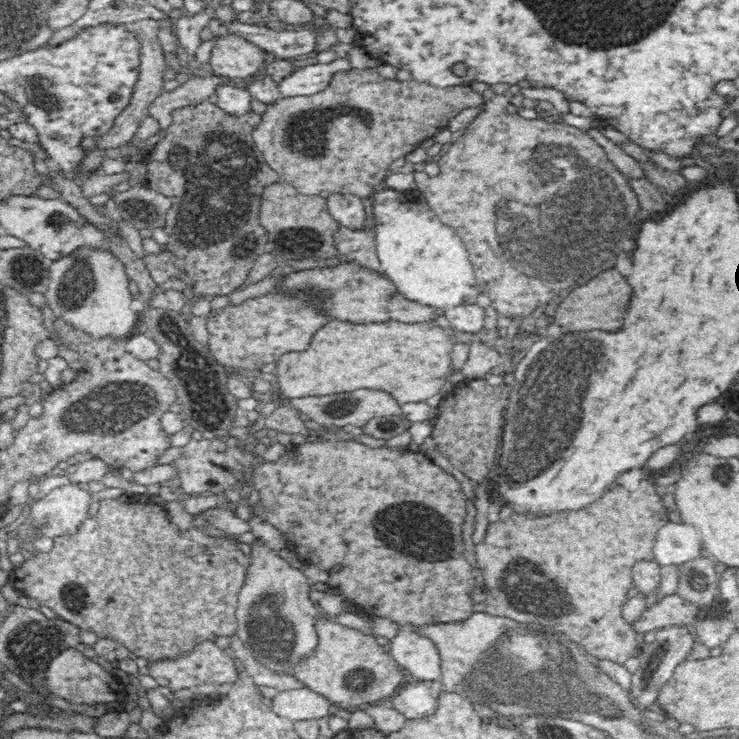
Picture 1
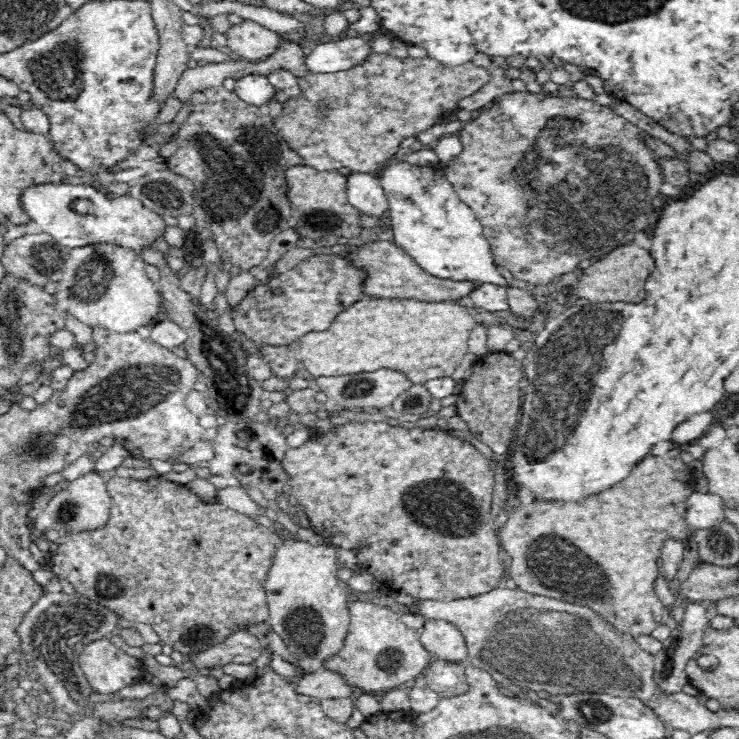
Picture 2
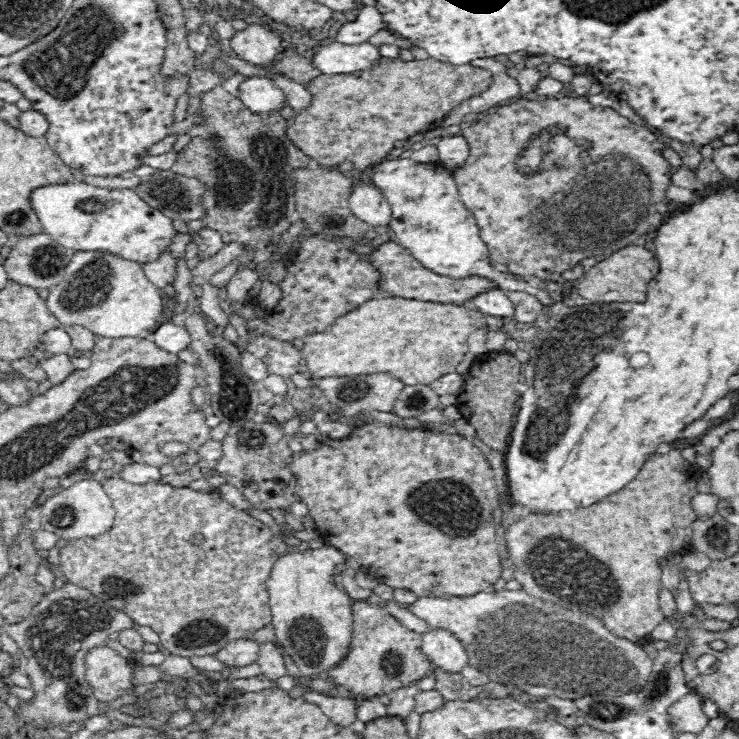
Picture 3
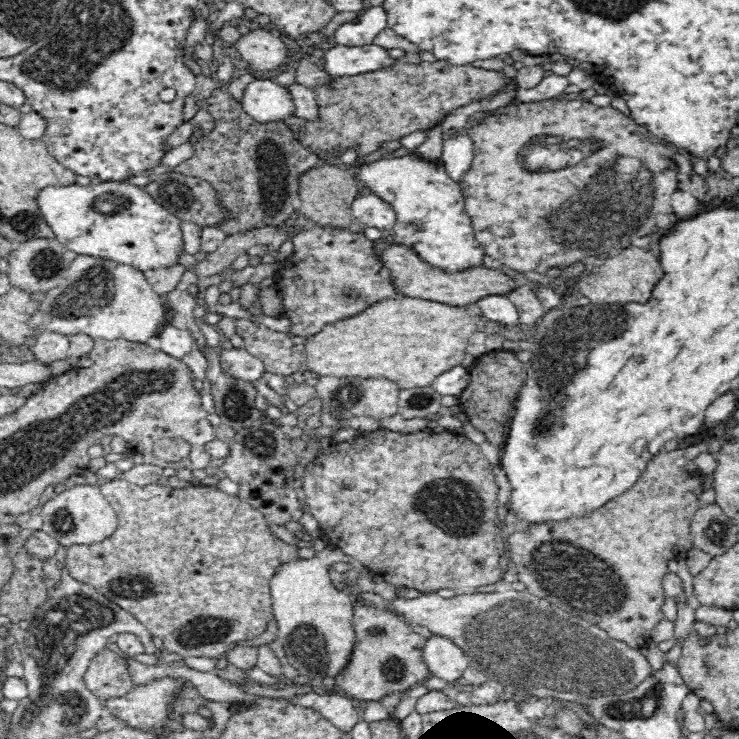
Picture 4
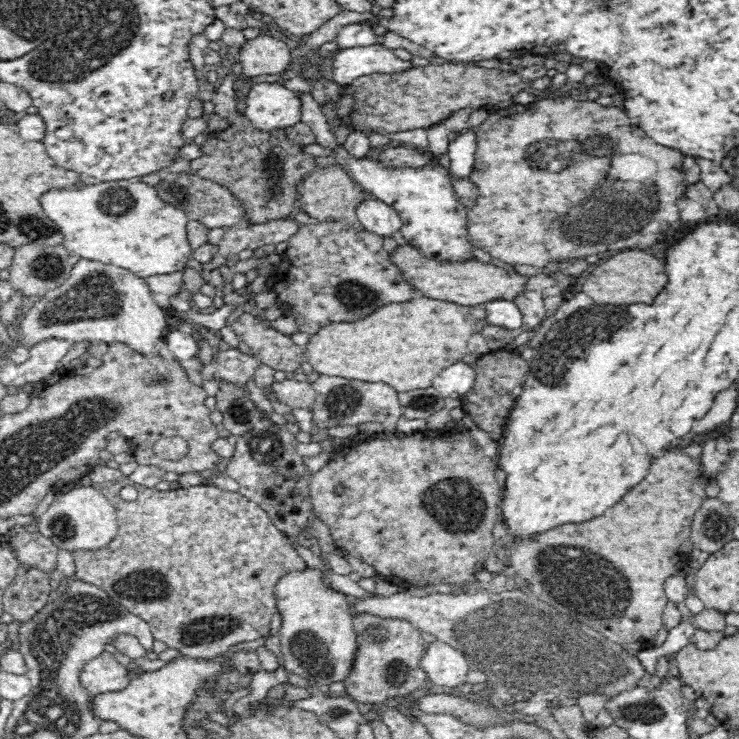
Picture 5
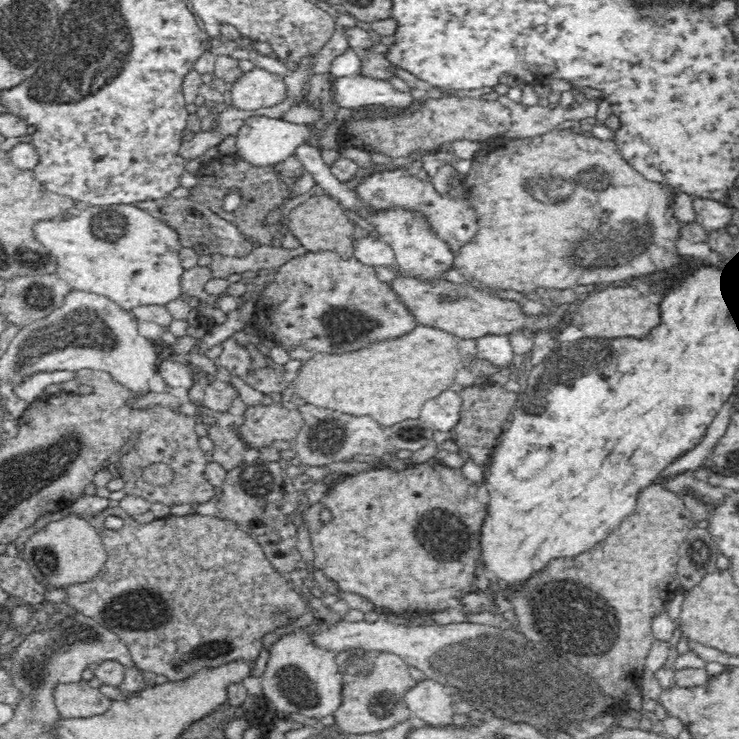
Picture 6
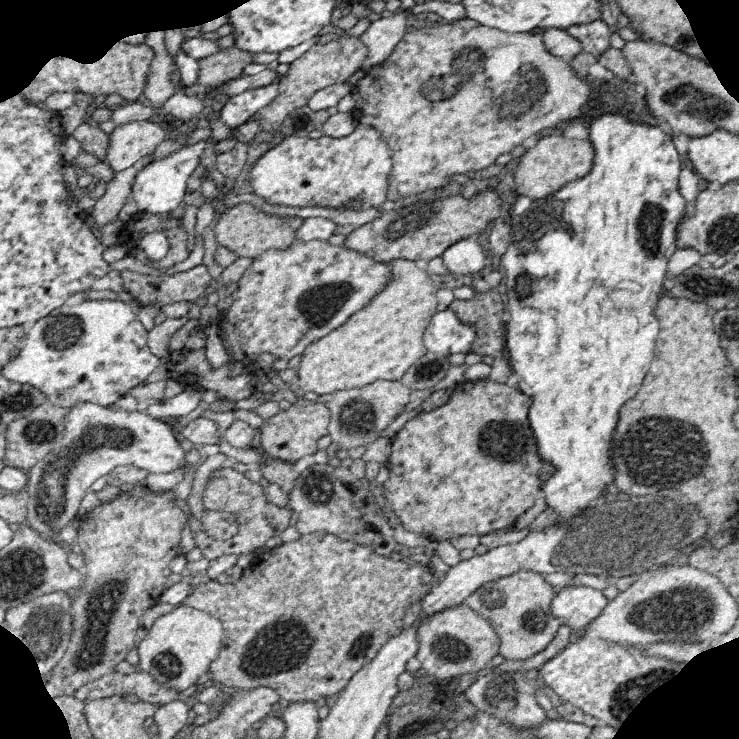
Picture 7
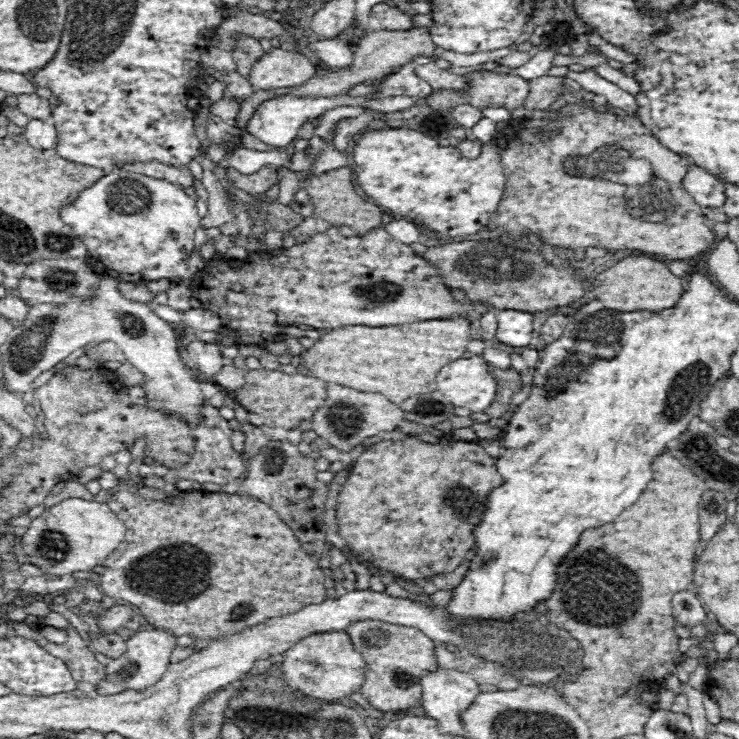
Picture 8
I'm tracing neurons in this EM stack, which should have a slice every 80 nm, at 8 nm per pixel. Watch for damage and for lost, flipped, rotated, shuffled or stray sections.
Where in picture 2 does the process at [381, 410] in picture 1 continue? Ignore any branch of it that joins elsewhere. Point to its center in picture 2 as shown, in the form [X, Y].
[379, 389]

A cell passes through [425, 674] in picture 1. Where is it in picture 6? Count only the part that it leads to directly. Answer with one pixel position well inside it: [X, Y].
[429, 700]

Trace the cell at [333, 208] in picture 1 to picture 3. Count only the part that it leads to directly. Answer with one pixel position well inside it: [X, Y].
[366, 202]

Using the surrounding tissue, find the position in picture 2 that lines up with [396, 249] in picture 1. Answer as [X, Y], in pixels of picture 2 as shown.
[414, 226]

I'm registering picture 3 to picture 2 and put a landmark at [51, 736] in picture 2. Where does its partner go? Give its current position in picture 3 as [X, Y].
[51, 736]

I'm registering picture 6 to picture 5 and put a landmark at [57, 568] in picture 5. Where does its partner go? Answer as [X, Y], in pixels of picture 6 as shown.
[42, 594]

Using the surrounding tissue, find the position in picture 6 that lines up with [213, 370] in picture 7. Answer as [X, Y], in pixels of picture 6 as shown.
[224, 331]

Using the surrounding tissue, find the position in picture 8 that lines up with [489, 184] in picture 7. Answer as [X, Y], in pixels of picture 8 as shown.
[569, 270]

